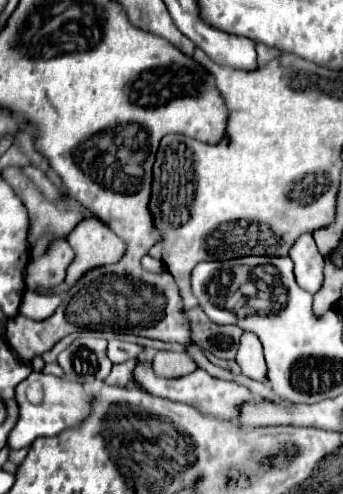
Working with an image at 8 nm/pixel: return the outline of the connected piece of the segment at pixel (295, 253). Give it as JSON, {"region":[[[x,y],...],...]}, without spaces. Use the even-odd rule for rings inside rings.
{"region":[[[302,235],[302,239],[298,239],[294,243],[290,257],[296,265],[294,275],[296,275],[298,285],[302,289],[306,289],[308,293],[316,293],[322,287],[322,281],[324,281],[324,275],[322,275],[324,259],[322,259],[320,251],[316,249],[312,235]]]}

